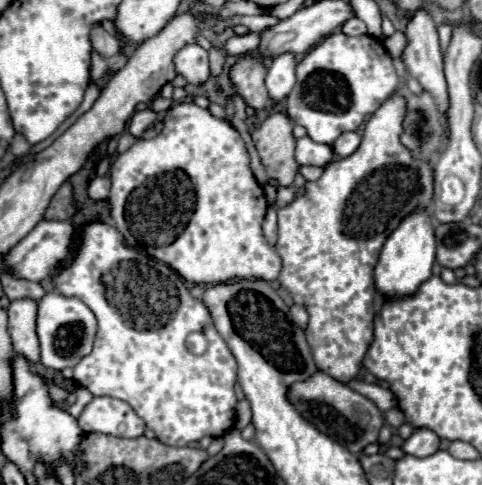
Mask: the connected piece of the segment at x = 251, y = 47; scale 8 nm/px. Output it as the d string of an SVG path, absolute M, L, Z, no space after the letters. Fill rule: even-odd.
M254 32L244 34L244 36L234 36L234 38L226 40L226 44L222 46L222 52L224 52L224 56L246 56L258 48L258 42L260 42L260 38Z

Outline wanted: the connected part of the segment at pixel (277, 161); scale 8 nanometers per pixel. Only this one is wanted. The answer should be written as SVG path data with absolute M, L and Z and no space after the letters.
M286 114L268 116L258 130L252 132L252 142L260 154L262 166L268 178L276 180L278 186L290 186L298 172L294 158L294 136L292 120Z

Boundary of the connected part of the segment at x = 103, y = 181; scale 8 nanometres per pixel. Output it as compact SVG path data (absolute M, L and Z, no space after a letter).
M96 176L88 186L88 196L92 200L106 200L110 192L110 178L108 176Z

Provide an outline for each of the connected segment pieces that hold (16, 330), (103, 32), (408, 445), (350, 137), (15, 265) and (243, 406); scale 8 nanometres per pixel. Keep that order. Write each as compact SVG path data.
M24 298L14 300L8 310L8 332L12 338L14 352L24 356L30 364L36 364L40 360L40 346L36 336L36 308L36 300Z
M102 22L100 26L94 26L92 28L92 46L104 58L118 54L120 40L116 36L116 26L112 22Z
M416 428L414 434L408 440L404 440L402 450L418 458L432 456L440 450L440 436L436 436L436 432L432 432L430 428Z
M344 132L334 140L332 148L340 158L344 158L344 156L350 156L358 148L358 144L360 144L358 132Z
M40 220L36 228L24 236L4 258L6 268L12 272L12 276L20 276L22 280L32 280L40 282L48 278L58 262L62 262L68 256L70 244L74 240L74 226L68 226L68 222L58 222L58 220Z
M240 400L238 402L238 408L236 408L236 428L242 430L244 426L248 426L252 420L252 410L250 410L250 404L246 400Z

